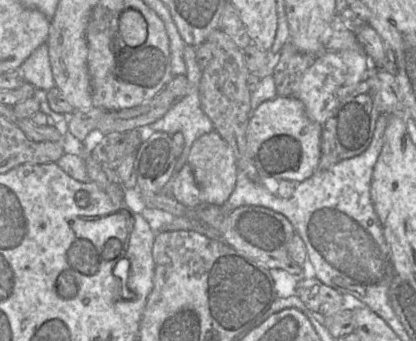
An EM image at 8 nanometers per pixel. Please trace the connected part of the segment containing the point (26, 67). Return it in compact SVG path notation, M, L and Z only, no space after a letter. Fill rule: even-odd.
M47 43L41 44L17 69L24 82L45 91L56 86L49 60Z

